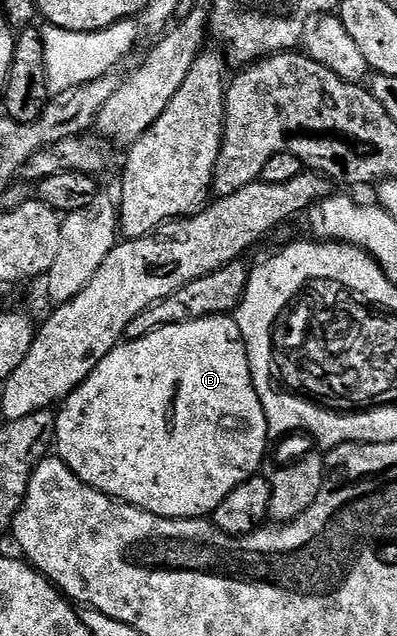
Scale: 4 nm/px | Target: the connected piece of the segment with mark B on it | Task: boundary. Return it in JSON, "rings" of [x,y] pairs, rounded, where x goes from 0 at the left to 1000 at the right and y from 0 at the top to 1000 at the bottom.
{"rings":[[[529,500],[484,503],[458,509],[411,513],[358,535],[307,538],[239,575],[239,582],[202,604],[151,637],[144,656],[144,684],[139,711],[164,731],[219,764],[270,777],[282,786],[307,786],[343,799],[358,799],[411,814],[433,818],[504,818],[534,813],[537,805],[602,764],[602,758],[622,758],[622,752],[650,747],[652,737],[670,728],[668,703],[683,697],[673,657],[662,645],[662,632],[652,632],[652,619],[632,594],[632,575],[622,569],[622,550],[612,538],[612,525],[602,525],[602,513],[587,500]]]}

